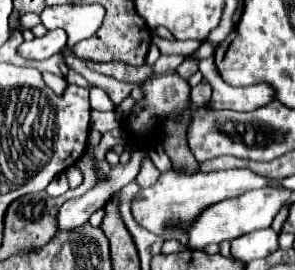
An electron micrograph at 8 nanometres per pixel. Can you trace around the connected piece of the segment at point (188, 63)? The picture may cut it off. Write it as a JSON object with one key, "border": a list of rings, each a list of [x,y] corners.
{"border":[[[185,59],[185,61],[177,67],[177,73],[179,73],[181,77],[189,79],[189,77],[197,71],[197,67],[199,67],[199,59]]]}

